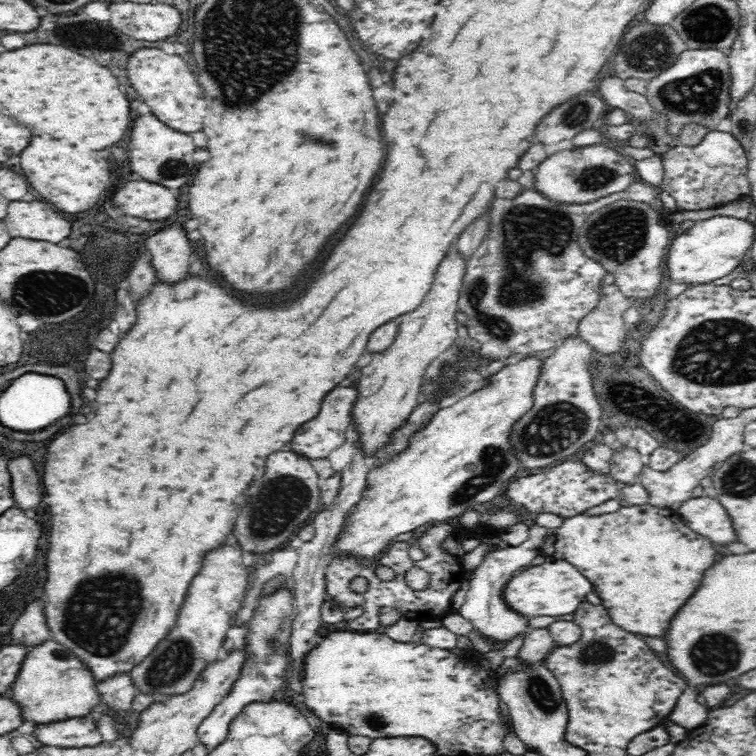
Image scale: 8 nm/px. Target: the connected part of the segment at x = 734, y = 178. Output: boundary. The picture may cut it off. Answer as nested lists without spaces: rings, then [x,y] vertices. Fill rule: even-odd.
[[[711,129],[696,146],[676,146],[660,154],[663,168],[663,179],[661,188],[676,201],[676,210],[698,211],[714,207],[720,207],[733,201],[745,199],[750,194],[750,184],[748,182],[747,152],[742,143],[730,132],[718,129]]]

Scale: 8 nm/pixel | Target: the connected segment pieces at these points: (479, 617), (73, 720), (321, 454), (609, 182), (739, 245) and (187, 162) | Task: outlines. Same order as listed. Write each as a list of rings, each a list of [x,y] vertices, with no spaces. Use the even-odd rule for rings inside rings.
[[[535,524],[528,532],[528,540],[520,546],[503,544],[500,534],[486,533],[480,535],[479,540],[481,544],[485,544],[487,551],[482,557],[482,562],[473,570],[468,579],[468,590],[464,603],[457,610],[448,610],[448,614],[455,612],[472,622],[476,630],[489,639],[498,641],[498,644],[501,644],[502,647],[512,636],[516,636],[520,632],[529,632],[526,629],[528,617],[510,610],[503,601],[503,586],[507,584],[509,578],[530,566],[530,562],[535,556],[541,554],[544,538],[551,531]]]
[[[94,716],[86,717],[70,717],[62,720],[52,721],[49,723],[36,723],[34,726],[34,738],[38,743],[42,743],[46,746],[56,746],[68,748],[70,746],[94,746],[96,742],[104,742],[97,732],[97,727],[94,724]]]
[[[355,379],[354,384],[350,386],[336,386],[336,388],[328,394],[328,398],[324,398],[322,410],[320,410],[320,414],[316,416],[316,420],[306,422],[306,424],[296,432],[296,436],[294,436],[292,442],[290,442],[292,451],[296,451],[296,453],[315,460],[317,458],[326,458],[328,454],[336,448],[342,449],[347,447],[351,432],[348,426],[350,413],[357,398],[358,386]]]
[[[604,145],[573,146],[558,150],[546,157],[532,170],[536,179],[535,189],[554,200],[567,204],[586,204],[616,191],[626,190],[631,182],[639,180],[633,160]]]
[[[714,216],[709,220],[698,221],[692,228],[671,239],[665,262],[665,278],[678,284],[710,284],[740,266],[754,237],[755,228],[747,220]]]
[[[152,111],[140,114],[132,124],[132,134],[130,134],[132,170],[138,172],[142,179],[160,183],[172,190],[184,186],[196,172],[192,157],[196,149],[190,134],[168,126],[168,123],[162,122]]]

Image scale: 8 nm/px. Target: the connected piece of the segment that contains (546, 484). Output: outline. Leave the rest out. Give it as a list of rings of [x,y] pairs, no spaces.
[[[582,459],[562,460],[550,468],[545,467],[540,473],[520,476],[505,486],[505,495],[511,505],[532,514],[554,514],[563,519],[582,514],[585,510],[609,504],[619,499],[622,484],[612,473],[602,473],[588,467]]]

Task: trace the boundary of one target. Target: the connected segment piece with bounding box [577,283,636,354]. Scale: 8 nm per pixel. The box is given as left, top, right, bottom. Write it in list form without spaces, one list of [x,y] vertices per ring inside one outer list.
[[[616,283],[602,285],[598,296],[592,310],[578,322],[577,336],[600,354],[610,354],[623,346],[629,326],[622,313],[636,306],[636,299],[624,295]]]

